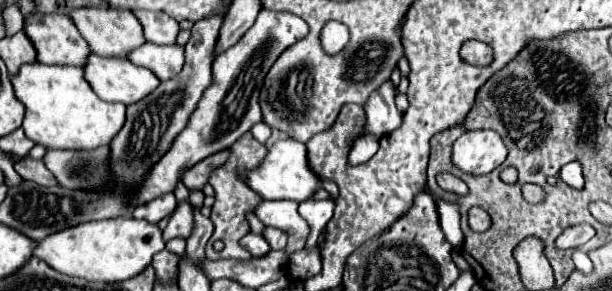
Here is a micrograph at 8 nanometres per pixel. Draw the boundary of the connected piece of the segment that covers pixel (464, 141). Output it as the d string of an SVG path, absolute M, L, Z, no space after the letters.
M465 131L453 143L451 159L469 175L489 175L507 159L507 147L495 131Z

